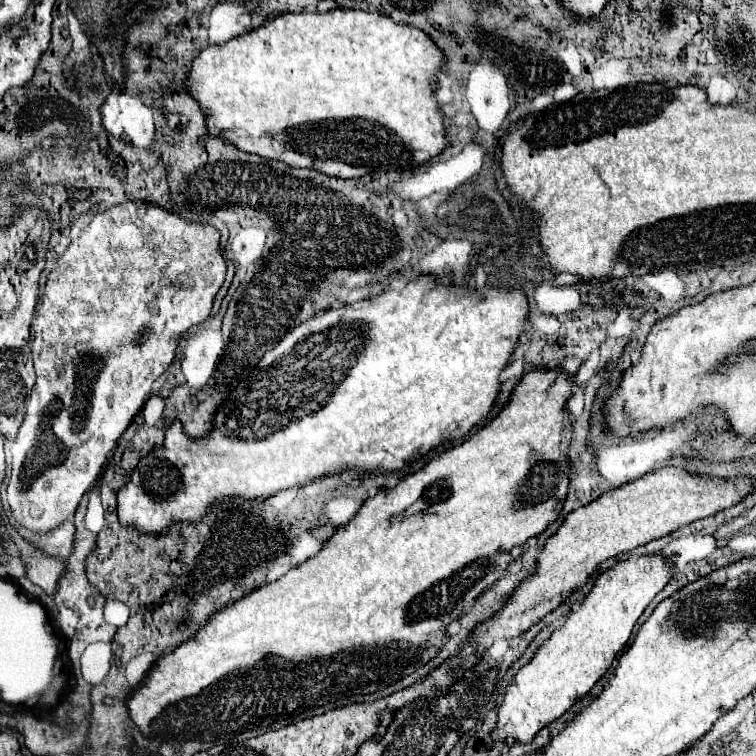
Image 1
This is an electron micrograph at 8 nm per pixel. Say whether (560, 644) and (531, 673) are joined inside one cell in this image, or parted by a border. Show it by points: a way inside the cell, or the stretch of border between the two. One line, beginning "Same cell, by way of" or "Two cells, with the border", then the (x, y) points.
Same cell, by way of (536, 674)

